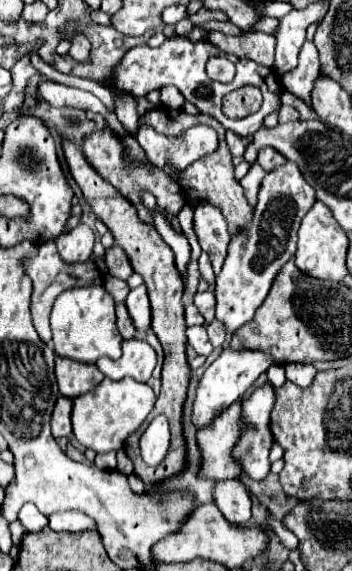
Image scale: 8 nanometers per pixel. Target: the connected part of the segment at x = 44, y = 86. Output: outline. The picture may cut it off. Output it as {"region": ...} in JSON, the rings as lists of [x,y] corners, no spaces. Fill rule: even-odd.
{"region":[[[42,82],[40,84],[40,94],[46,102],[50,102],[52,106],[72,106],[72,108],[84,108],[84,110],[92,110],[92,112],[100,112],[106,120],[106,124],[112,130],[118,130],[120,136],[126,136],[126,130],[122,130],[122,124],[118,122],[118,118],[114,116],[112,110],[108,110],[94,94],[78,90],[78,88],[70,88],[58,82]]]}

